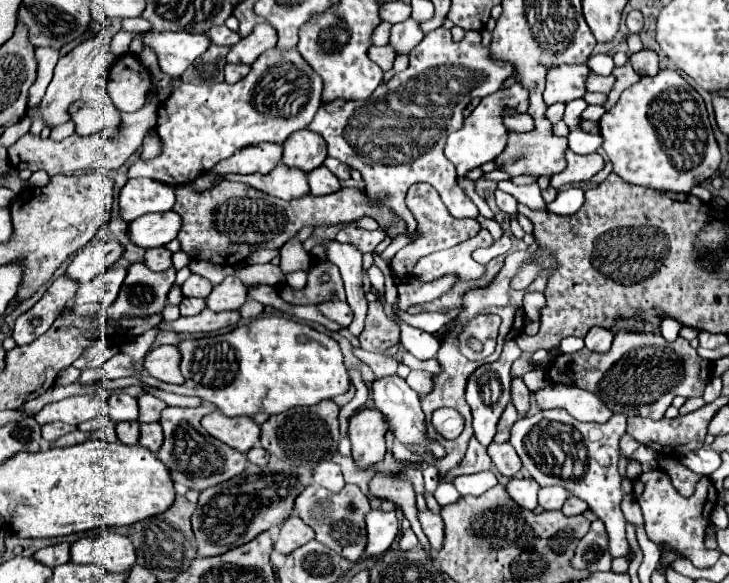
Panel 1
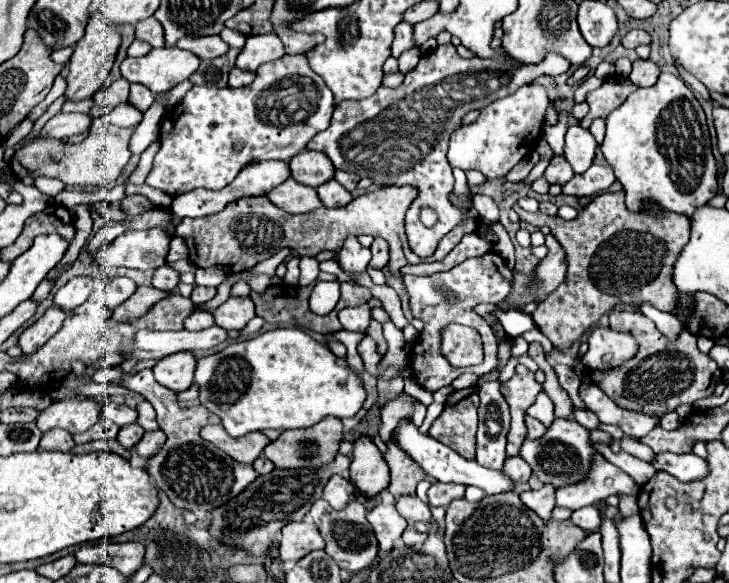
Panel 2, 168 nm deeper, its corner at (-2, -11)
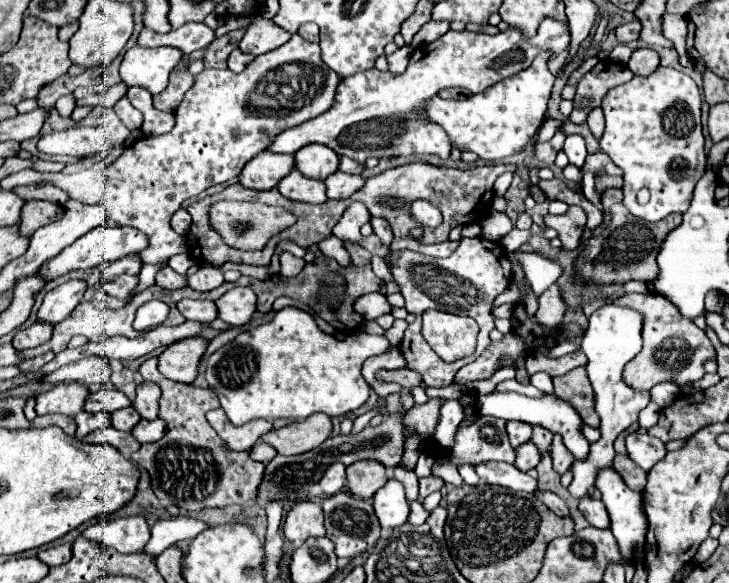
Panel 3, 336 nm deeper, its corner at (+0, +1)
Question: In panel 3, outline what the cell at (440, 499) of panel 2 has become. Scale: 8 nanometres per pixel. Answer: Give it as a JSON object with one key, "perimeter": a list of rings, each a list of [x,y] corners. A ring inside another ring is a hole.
{"perimeter":[[[426,476],[426,478],[420,478],[420,498],[424,500],[428,494],[432,494],[434,490],[440,490],[444,486],[444,482],[436,476]]]}

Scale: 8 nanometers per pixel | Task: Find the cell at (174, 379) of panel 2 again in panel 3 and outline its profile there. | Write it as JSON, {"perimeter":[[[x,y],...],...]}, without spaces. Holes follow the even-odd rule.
{"perimeter":[[[200,336],[174,342],[160,354],[158,370],[174,382],[192,384],[198,376],[198,366],[206,348],[208,348],[208,340]]]}

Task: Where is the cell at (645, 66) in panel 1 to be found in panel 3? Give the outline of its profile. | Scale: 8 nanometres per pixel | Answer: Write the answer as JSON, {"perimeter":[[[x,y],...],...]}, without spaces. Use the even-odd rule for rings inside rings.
{"perimeter":[[[638,48],[632,52],[632,58],[628,62],[628,68],[638,76],[652,74],[660,64],[660,56],[652,48]]]}

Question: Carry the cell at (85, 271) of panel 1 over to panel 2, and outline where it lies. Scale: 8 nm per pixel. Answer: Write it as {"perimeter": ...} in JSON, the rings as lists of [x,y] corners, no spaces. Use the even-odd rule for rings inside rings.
{"perimeter":[[[76,276],[54,294],[54,306],[64,310],[74,310],[76,306],[86,302],[86,298],[94,292],[94,288],[96,282],[92,276]]]}

